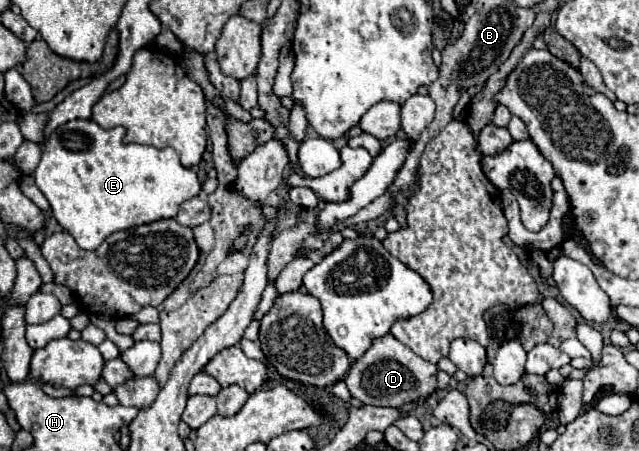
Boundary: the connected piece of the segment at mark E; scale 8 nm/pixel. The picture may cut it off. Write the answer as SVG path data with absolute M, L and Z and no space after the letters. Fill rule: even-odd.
M69 120L45 140L41 162L33 172L39 190L51 204L53 216L83 250L99 248L99 244L117 230L135 228L163 218L175 218L179 206L201 192L197 174L181 166L179 154L173 148L157 150L141 144L123 144L123 136L123 126L105 130L93 120Z

